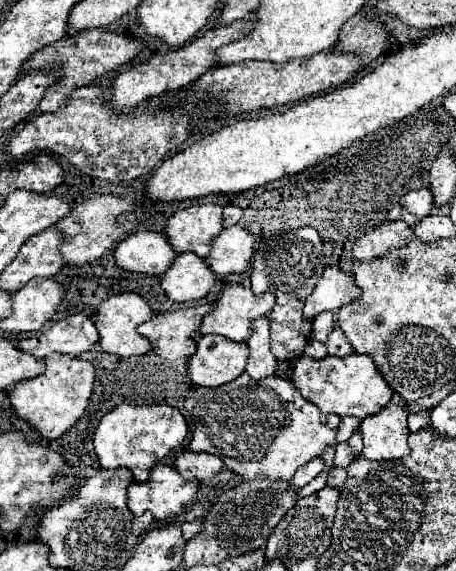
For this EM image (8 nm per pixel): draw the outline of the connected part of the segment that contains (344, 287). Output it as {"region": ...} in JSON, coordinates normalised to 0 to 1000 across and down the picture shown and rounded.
{"region":[[[713,468],[686,513],[669,524],[664,555],[686,559],[704,545],[743,545],[752,534],[787,520],[787,503],[770,482],[743,468]]]}

